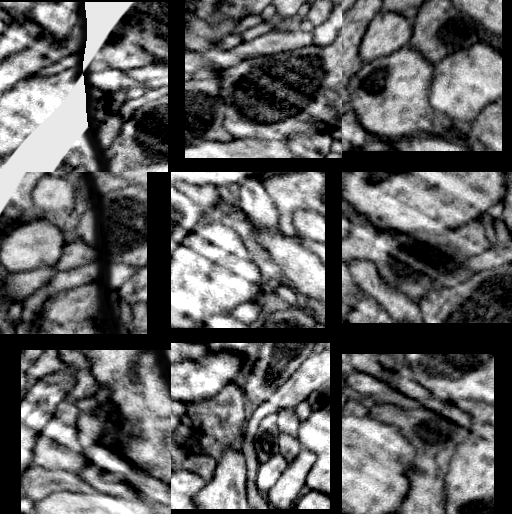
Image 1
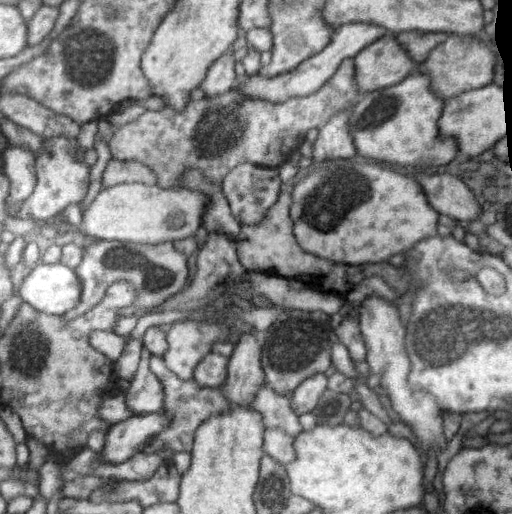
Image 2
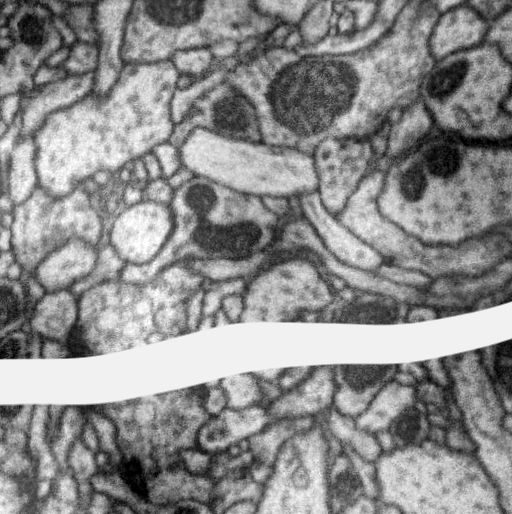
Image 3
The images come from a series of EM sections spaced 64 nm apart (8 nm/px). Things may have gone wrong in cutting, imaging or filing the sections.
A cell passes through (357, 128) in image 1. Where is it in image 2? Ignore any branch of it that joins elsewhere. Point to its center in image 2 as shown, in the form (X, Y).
(335, 142)

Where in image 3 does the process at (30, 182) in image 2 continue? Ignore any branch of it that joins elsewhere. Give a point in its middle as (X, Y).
(112, 12)

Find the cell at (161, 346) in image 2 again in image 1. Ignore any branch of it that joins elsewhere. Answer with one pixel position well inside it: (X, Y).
(142, 320)

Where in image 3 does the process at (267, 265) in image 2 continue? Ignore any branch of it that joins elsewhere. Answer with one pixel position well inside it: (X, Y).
(361, 216)

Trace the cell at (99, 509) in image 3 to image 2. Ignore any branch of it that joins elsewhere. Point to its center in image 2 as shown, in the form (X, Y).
(11, 489)

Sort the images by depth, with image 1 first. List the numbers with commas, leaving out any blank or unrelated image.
1, 3, 2

